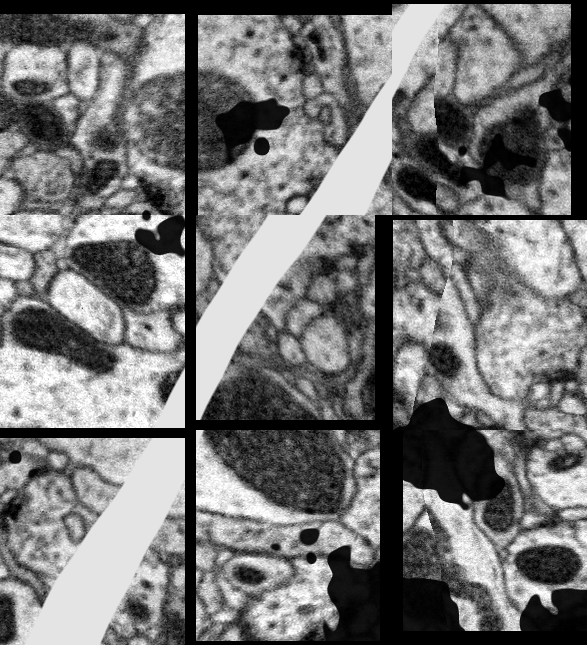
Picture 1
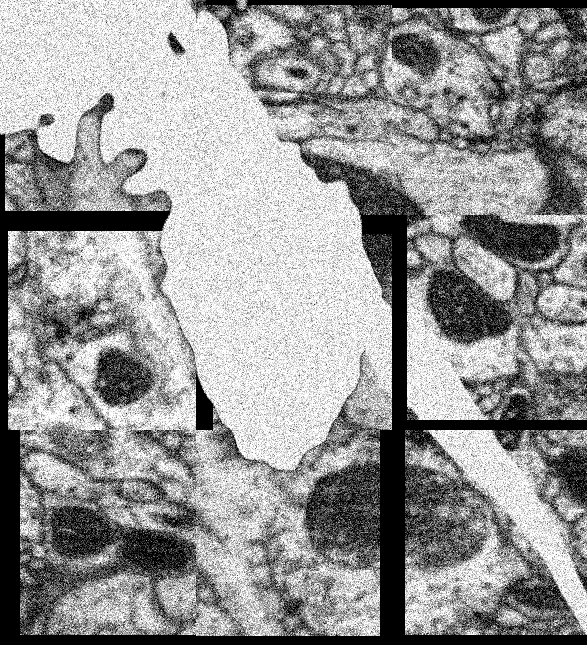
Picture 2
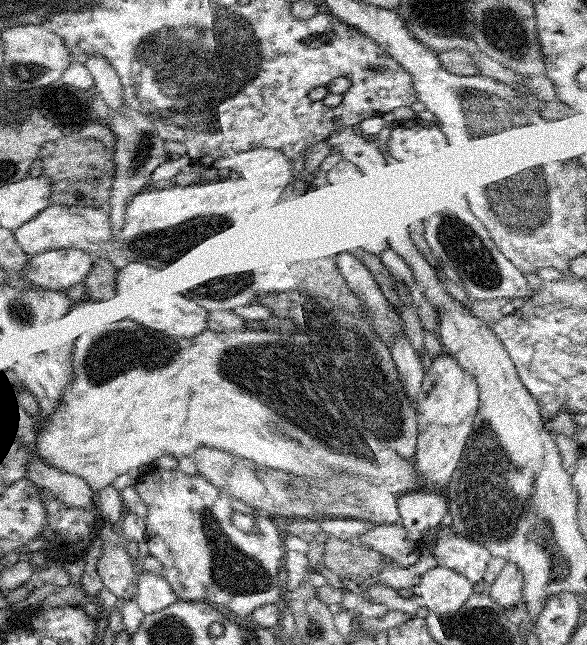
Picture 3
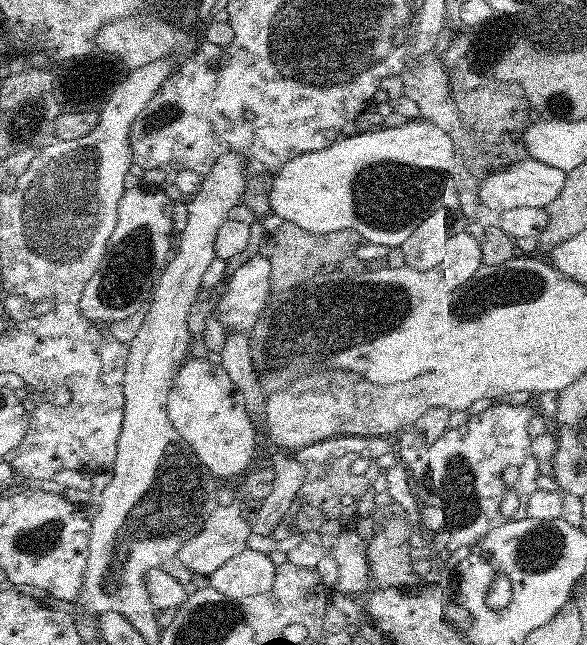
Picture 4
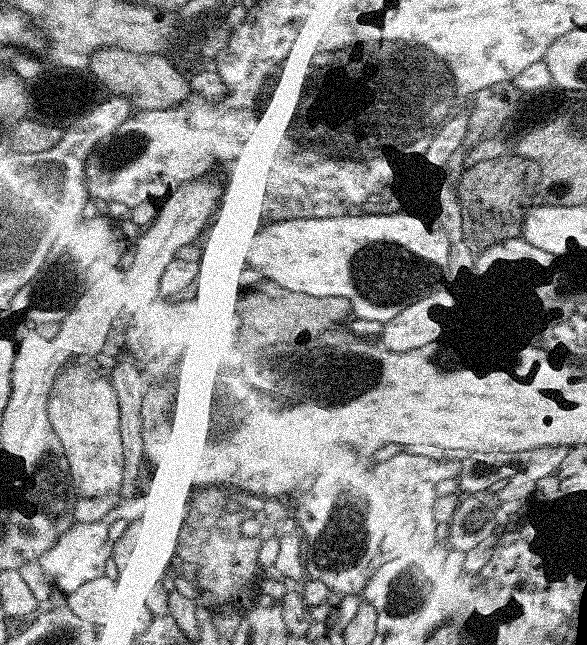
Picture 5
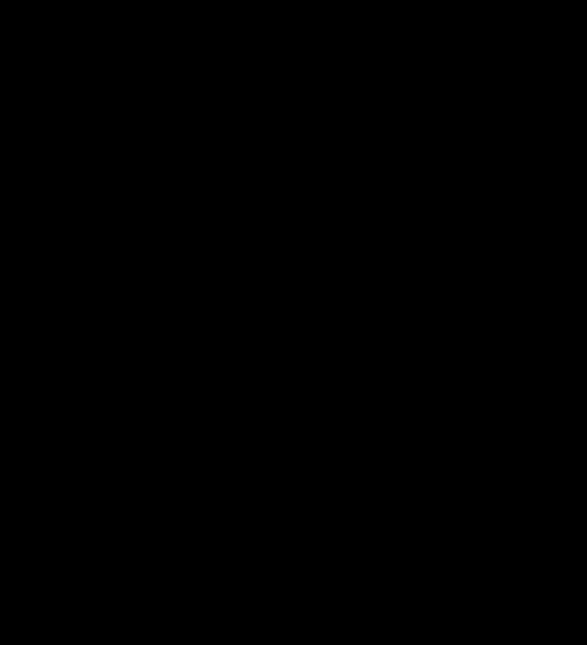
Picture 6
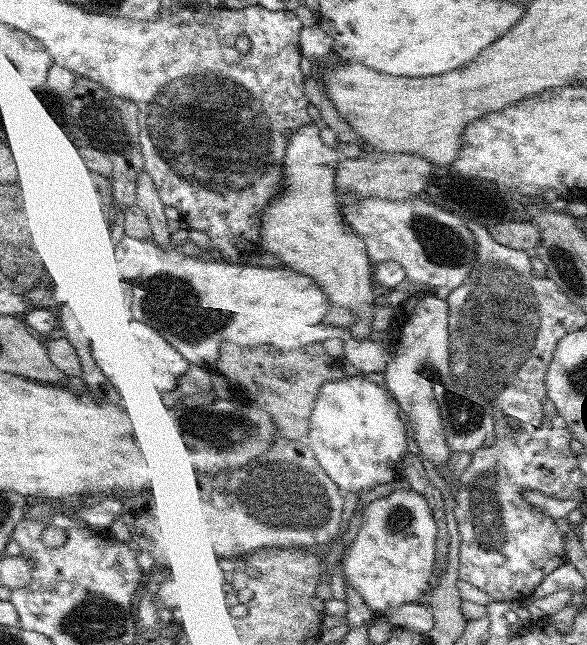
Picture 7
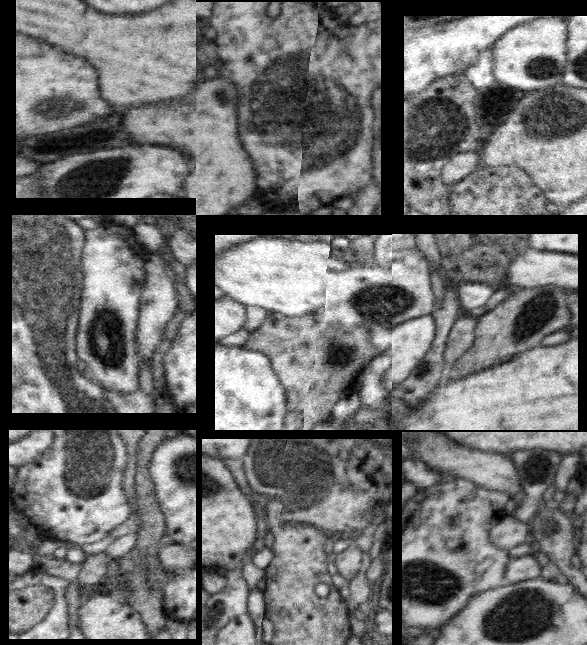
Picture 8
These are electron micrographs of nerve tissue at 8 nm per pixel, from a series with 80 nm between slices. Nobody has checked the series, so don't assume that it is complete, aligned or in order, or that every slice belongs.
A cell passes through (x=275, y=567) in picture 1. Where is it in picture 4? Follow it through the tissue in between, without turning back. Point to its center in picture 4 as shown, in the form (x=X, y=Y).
(x=288, y=475)

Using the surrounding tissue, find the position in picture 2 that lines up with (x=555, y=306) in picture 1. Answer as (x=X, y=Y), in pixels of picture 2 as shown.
(x=32, y=438)

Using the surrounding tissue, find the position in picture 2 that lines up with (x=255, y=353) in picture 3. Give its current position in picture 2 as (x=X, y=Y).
(x=414, y=216)

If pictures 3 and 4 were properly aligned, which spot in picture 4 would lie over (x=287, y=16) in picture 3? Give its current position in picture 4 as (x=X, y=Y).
(x=238, y=29)

